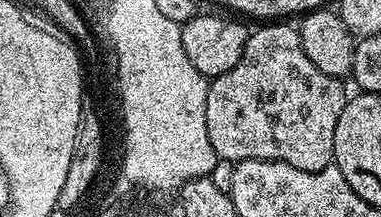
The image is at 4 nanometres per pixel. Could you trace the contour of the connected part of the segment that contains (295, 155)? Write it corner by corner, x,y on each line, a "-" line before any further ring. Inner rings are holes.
270,21
249,32
244,53
228,73
220,73
209,80
206,98
206,124
208,141
219,159
243,163
246,159
270,159
274,163
287,163
296,169
319,171
334,162
336,121
344,109
348,92
342,88
341,78
320,73
300,45
297,26
286,21

